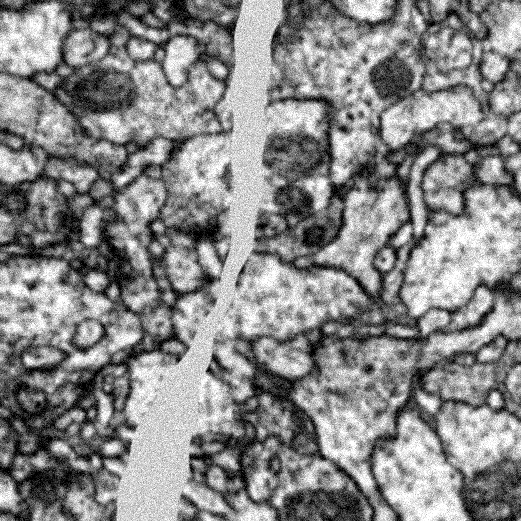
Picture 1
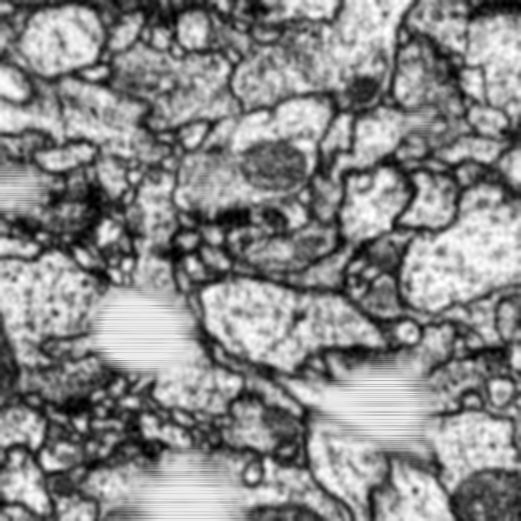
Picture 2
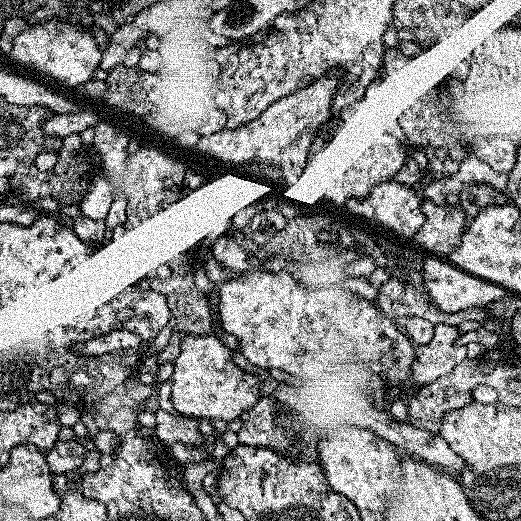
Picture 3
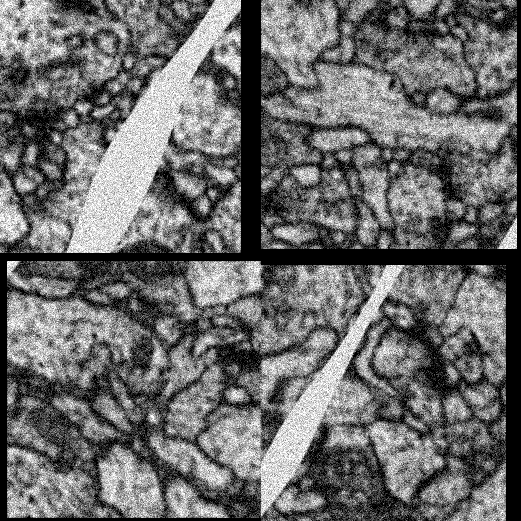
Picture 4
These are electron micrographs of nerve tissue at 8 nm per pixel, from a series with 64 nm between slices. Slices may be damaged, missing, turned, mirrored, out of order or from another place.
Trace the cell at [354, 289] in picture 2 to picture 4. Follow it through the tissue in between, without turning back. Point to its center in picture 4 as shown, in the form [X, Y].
[94, 296]

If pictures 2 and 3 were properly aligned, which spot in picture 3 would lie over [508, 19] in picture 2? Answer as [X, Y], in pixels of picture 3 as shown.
[508, 41]

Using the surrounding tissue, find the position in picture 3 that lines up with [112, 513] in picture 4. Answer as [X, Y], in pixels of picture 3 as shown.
[346, 503]

